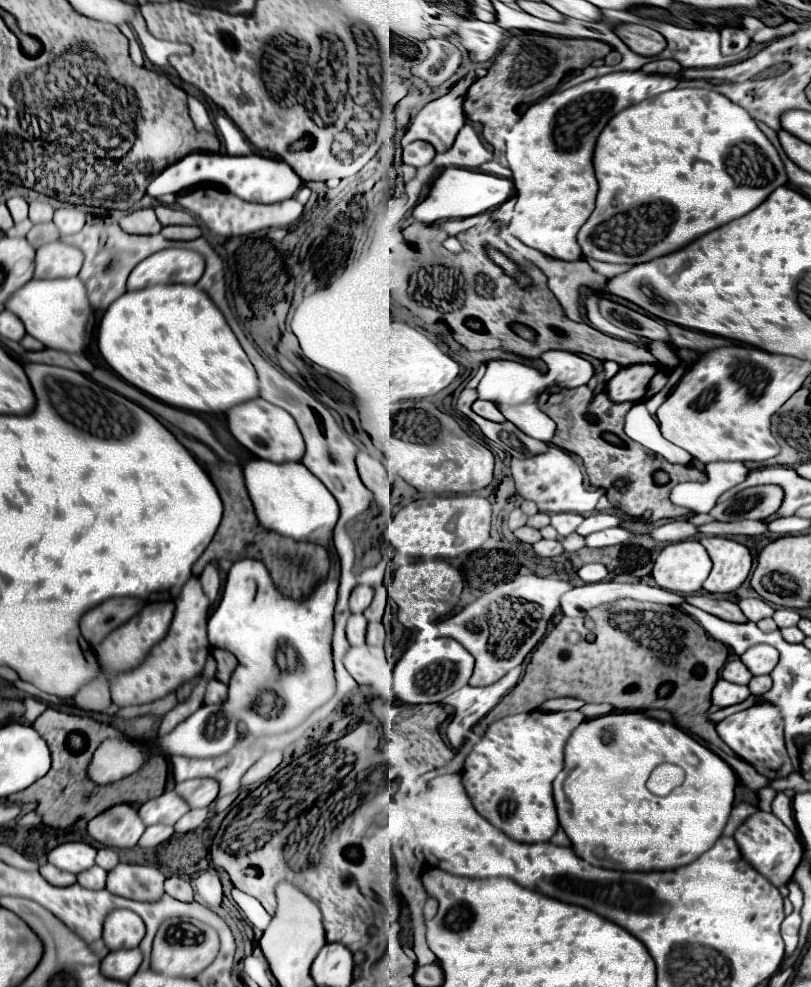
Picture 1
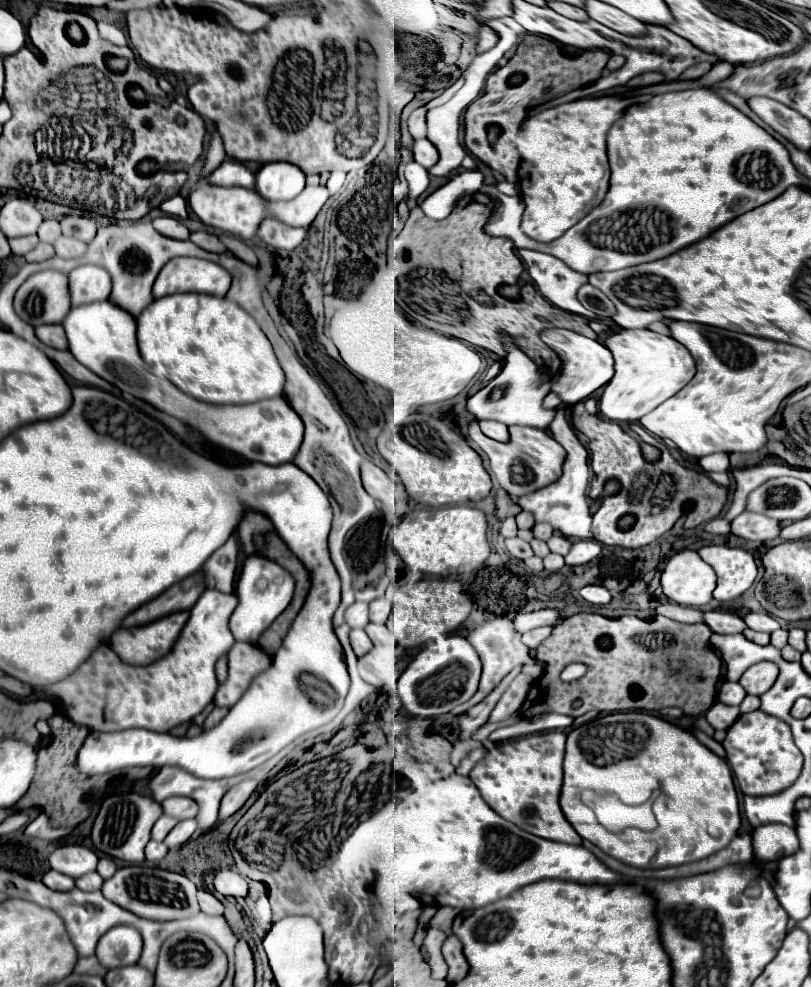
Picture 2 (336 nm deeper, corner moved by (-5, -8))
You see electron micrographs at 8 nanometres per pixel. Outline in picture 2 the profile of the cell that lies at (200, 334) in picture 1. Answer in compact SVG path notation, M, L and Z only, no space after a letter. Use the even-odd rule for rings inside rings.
M176 293L150 303L150 307L146 307L146 311L142 311L142 315L136 321L138 321L138 347L146 363L154 367L158 375L162 373L164 365L166 377L186 395L216 405L254 403L282 395L286 379L274 355L274 349L266 339L264 331L254 321L254 317L246 313L238 303L216 295Z

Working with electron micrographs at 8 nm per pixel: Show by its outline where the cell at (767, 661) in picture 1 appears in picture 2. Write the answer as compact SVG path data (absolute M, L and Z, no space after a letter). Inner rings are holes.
M762 661L758 665L752 665L748 671L744 671L744 675L740 677L740 685L750 693L750 695L756 695L760 697L762 693L766 693L772 685L774 685L774 679L778 677L778 667L774 663L768 663L768 661Z

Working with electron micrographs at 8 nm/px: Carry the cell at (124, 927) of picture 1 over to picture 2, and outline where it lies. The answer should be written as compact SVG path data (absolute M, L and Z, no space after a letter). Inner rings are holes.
M118 925L110 929L96 947L96 957L100 965L106 969L126 967L130 963L138 963L142 951L142 937L134 927Z

